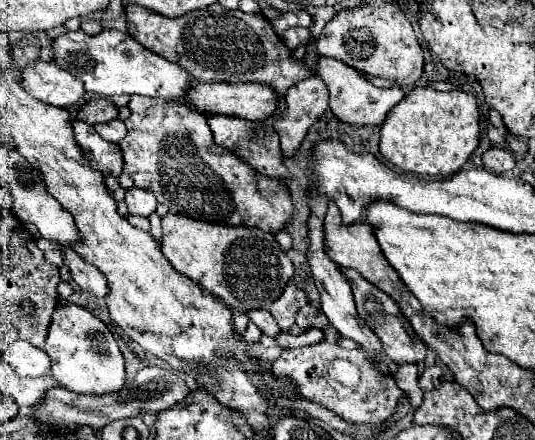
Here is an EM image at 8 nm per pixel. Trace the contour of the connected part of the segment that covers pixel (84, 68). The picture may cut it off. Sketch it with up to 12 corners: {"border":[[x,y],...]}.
{"border":[[120,30],[52,40],[56,66],[104,98],[186,104],[178,64]]}

